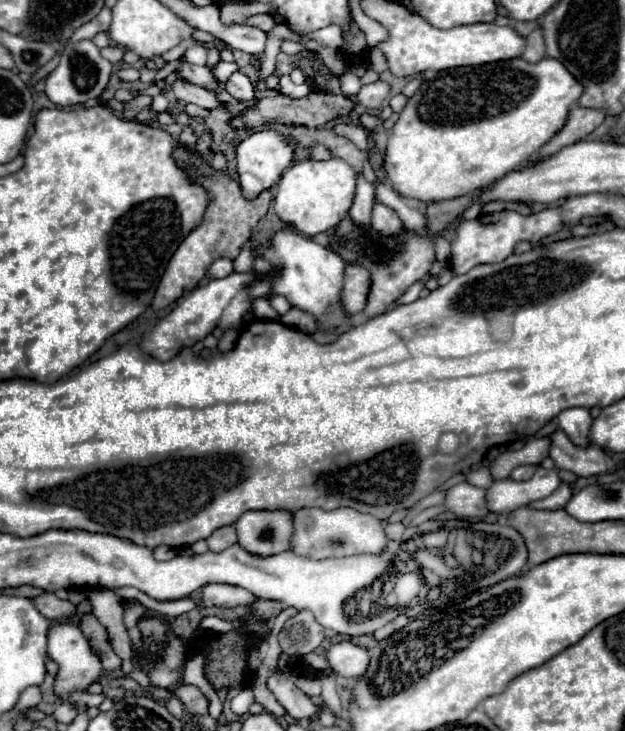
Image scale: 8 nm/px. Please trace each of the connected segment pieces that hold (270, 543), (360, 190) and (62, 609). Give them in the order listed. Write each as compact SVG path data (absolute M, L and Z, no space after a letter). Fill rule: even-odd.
M284 510L246 512L234 524L238 544L256 556L274 556L290 550L292 516Z
M362 174L356 178L356 198L350 208L350 216L356 224L370 224L370 212L374 206L374 184L370 184Z
M44 592L40 596L32 598L32 604L36 606L36 610L46 616L48 620L66 620L70 614L74 614L74 606L68 600L60 600L56 598L52 592Z

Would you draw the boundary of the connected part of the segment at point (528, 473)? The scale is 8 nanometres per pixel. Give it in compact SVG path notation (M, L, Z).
M534 464L518 466L518 468L512 470L512 480L530 480L534 472L536 472L536 466L534 466Z

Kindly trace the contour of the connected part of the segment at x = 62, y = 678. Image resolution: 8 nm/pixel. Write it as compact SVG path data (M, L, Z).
M70 622L52 624L48 628L48 656L58 664L58 674L54 676L54 694L60 700L70 700L72 692L84 692L90 684L100 682L104 668L98 656L92 654L88 640L84 638L82 630Z

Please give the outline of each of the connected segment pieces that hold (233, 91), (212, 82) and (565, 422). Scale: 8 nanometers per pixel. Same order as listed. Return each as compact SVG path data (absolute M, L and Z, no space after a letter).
M234 72L228 82L224 84L224 90L234 96L236 100L254 100L254 84L248 80L248 76L244 76L242 72Z
M184 64L184 68L180 70L180 76L196 86L202 86L206 90L214 90L218 80L212 76L212 72L208 70L208 66L194 66L194 64Z
M568 408L558 414L558 428L576 444L590 446L590 426L592 416L586 408Z

